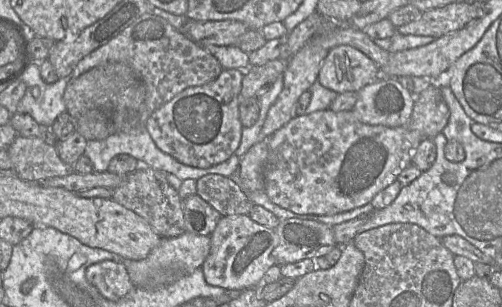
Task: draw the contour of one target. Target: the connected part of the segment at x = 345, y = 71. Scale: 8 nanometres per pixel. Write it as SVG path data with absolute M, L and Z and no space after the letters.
M339 45L323 60L317 81L337 94L358 92L380 78L380 68L366 54L349 46Z

